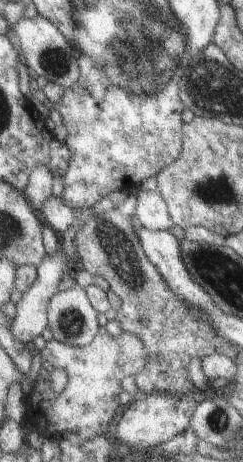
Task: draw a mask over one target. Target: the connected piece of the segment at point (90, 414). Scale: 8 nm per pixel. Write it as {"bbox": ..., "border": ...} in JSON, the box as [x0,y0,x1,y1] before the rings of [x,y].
{"bbox":[41,326,150,439],"border":[[[104,326],[98,335],[84,347],[68,345],[61,341],[46,342],[41,351],[42,370],[46,373],[63,369],[67,373],[67,384],[55,395],[44,395],[41,408],[43,414],[43,434],[58,437],[59,434],[75,433],[82,439],[94,439],[109,433],[111,420],[119,408],[119,394],[123,392],[120,382],[125,376],[135,376],[146,366],[150,356],[143,341],[131,333],[121,333],[112,337]]]}

